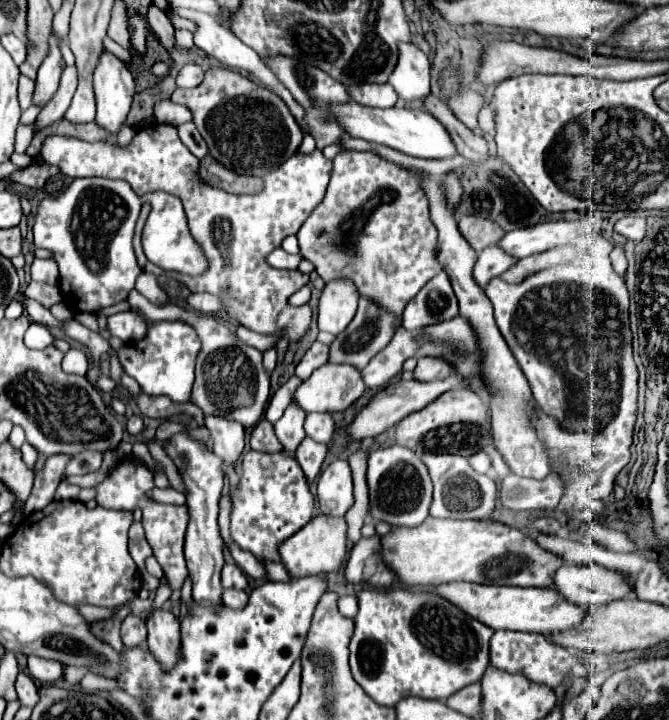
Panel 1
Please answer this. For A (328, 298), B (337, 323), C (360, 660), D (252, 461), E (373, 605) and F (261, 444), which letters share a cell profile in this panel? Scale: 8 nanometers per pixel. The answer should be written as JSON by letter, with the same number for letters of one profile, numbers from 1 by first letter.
{"A":1,"B":1,"C":2,"D":3,"E":2,"F":4}

